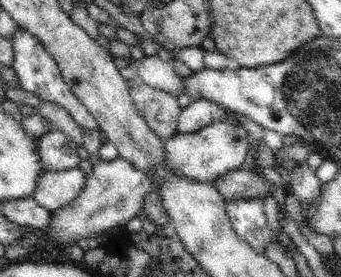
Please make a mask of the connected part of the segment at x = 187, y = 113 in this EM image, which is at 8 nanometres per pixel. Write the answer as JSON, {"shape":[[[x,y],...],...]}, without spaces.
{"shape":[[[198,99],[198,101],[192,101],[181,111],[174,134],[194,133],[218,120],[224,120],[236,126],[239,124],[236,117],[226,118],[224,107],[219,103]]]}

